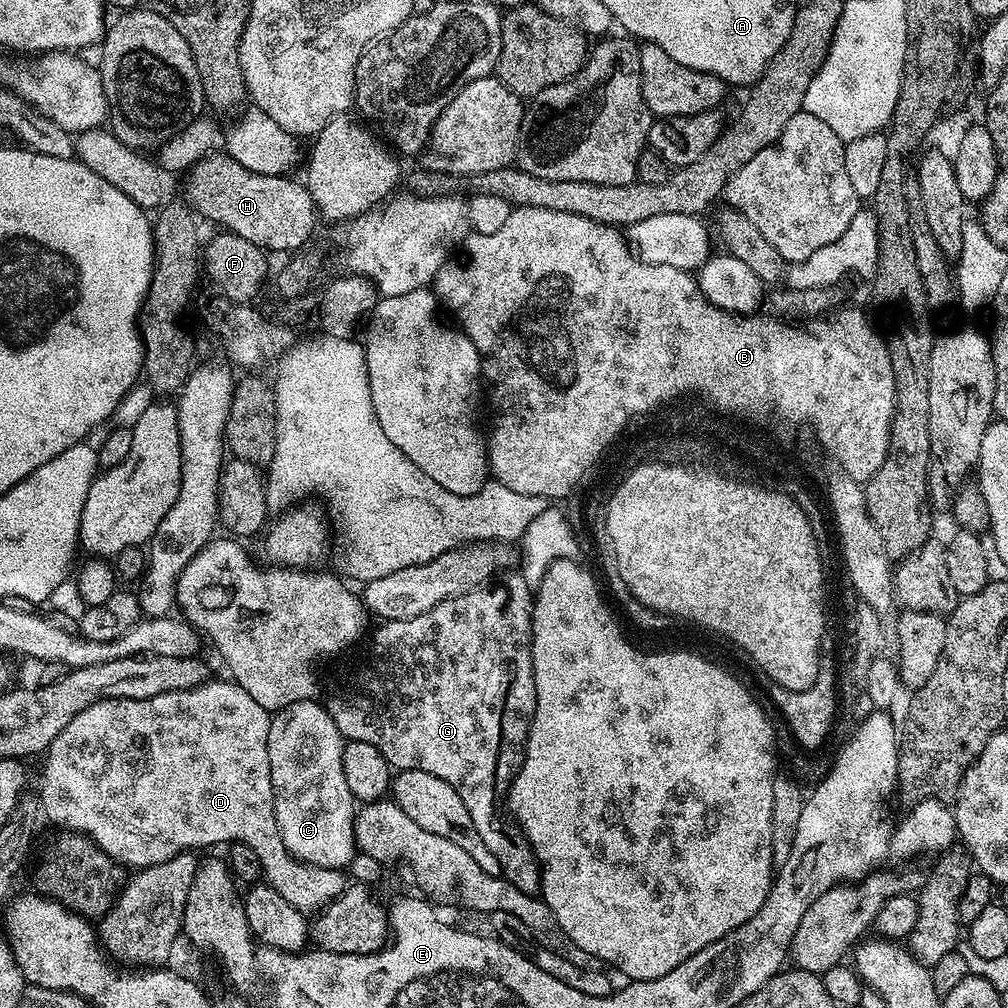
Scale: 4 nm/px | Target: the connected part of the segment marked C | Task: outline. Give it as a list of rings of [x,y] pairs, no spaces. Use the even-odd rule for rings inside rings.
[[[315,699],[299,700],[290,706],[279,709],[268,721],[268,753],[270,754],[270,778],[272,779],[272,793],[274,794],[274,814],[278,822],[278,830],[282,834],[282,842],[294,859],[301,860],[304,864],[313,864],[319,868],[339,868],[344,870],[351,865],[353,857],[358,852],[356,835],[354,834],[358,804],[350,794],[350,786],[346,786],[346,770],[342,770],[345,738],[338,730],[331,711],[327,707],[323,708],[322,705],[316,703]]]

